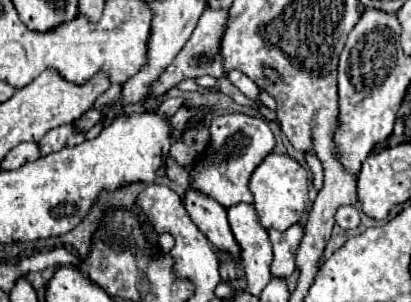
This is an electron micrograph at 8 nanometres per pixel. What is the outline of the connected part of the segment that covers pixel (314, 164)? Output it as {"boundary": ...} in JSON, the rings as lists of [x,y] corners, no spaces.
{"boundary":[[[308,150],[306,162],[308,162],[308,168],[310,168],[310,172],[312,172],[314,186],[316,186],[316,188],[322,188],[322,178],[324,178],[324,174],[322,174],[322,164],[320,164],[320,160],[318,160],[318,156],[316,156],[314,150]]]}

